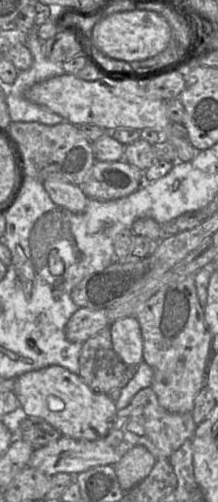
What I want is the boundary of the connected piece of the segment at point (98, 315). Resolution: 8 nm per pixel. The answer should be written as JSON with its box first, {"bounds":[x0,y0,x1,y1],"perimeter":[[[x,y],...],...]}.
{"bounds":[64,308,111,343],"perimeter":[[[79,308],[69,319],[64,333],[70,342],[84,343],[111,324],[105,310]]]}

